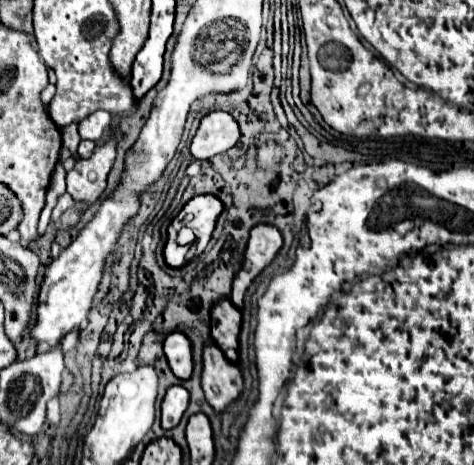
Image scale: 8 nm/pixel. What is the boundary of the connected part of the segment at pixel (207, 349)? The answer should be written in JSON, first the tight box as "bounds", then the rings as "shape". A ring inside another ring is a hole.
{"bounds":[201,341,243,411],"shape":[[[207,341],[203,347],[201,387],[207,403],[215,411],[223,411],[225,407],[229,407],[243,389],[239,367],[231,363],[213,341]]]}

